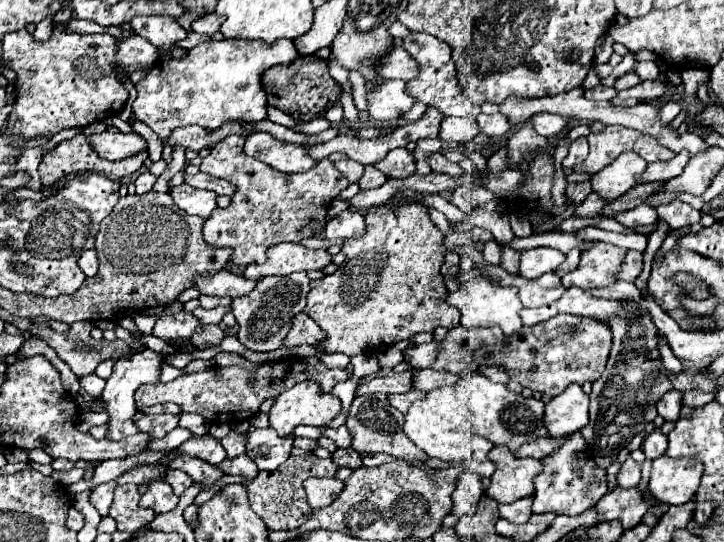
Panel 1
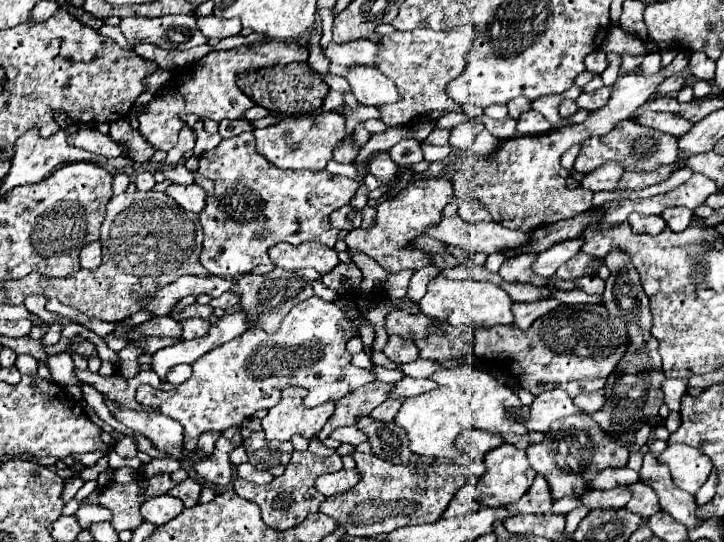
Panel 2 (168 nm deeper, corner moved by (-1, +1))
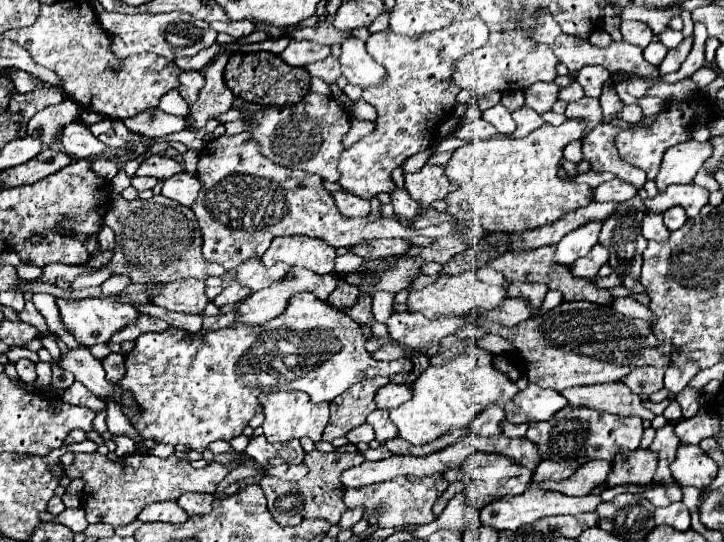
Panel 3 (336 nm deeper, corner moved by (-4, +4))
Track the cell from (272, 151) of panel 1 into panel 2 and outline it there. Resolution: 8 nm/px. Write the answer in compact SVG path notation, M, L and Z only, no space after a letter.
M317 111L309 115L283 117L279 123L265 129L255 129L253 133L257 137L257 153L261 153L275 167L293 171L309 169L317 173L325 169L333 157L333 149L345 137L345 119L335 111Z

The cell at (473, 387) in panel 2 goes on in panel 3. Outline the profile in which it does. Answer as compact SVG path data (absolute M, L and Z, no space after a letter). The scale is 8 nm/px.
M472 344L462 356L438 368L428 366L416 378L412 388L412 400L390 410L390 418L398 426L400 438L408 440L414 446L434 442L454 428L468 428L472 418L490 406L500 406L504 412L516 412L516 384L492 366L492 354L482 350L478 344Z

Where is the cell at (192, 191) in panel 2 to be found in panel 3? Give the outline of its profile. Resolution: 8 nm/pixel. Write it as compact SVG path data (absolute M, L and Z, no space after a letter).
M188 172L176 174L162 184L162 194L180 202L182 206L192 206L198 192L202 188L202 182L196 176L190 176Z

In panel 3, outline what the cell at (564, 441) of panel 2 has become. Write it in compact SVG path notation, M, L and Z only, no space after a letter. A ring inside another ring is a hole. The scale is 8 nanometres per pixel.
M566 406L564 410L560 410L560 414L556 414L556 418L552 418L552 422L532 422L532 426L526 432L526 438L536 444L542 460L578 462L580 466L594 458L610 462L620 450L624 452L636 450L636 446L642 440L642 420L620 418L620 416L604 414L592 408ZM576 458L584 458L584 460L576 460Z

